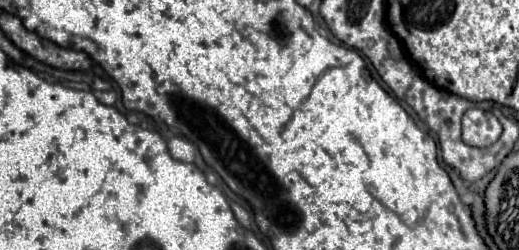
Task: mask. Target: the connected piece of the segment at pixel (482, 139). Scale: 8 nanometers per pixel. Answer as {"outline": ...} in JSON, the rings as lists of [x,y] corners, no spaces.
{"outline":[[[479,108],[467,110],[463,114],[461,128],[463,128],[461,138],[469,146],[477,148],[491,146],[499,138],[499,120],[489,110],[479,110]]]}

